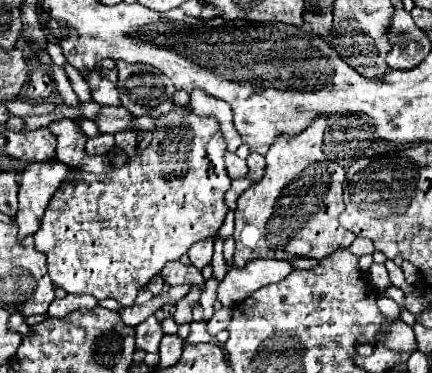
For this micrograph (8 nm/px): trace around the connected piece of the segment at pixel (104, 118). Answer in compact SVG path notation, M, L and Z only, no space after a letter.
M102 106L100 112L94 116L94 122L102 134L116 134L122 130L134 130L132 114L122 106Z

